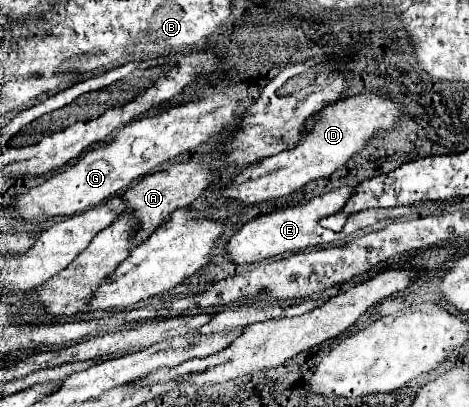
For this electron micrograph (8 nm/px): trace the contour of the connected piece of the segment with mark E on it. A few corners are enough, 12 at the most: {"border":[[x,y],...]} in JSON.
{"border":[[352,186],[258,216],[228,242],[236,264],[322,248]]}

